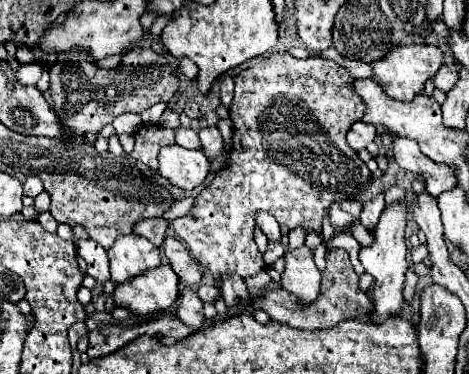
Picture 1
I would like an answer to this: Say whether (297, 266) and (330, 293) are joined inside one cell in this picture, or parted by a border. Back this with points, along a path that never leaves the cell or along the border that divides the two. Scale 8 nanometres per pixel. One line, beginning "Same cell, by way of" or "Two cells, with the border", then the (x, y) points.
Two cells, with the border (279, 284), (285, 291), (293, 294), (294, 298), (297, 298), (303, 305), (314, 303), (317, 297), (319, 297), (321, 286), (322, 277), (320, 270)

